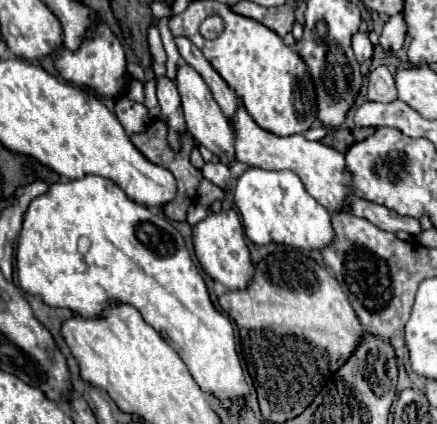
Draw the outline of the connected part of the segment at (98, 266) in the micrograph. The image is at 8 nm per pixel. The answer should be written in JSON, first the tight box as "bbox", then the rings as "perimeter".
{"bbox":[16,174,248,408],"perimeter":[[[88,174],[80,180],[54,182],[46,194],[34,198],[18,234],[16,268],[22,290],[42,296],[48,306],[70,308],[86,318],[98,316],[112,298],[136,306],[142,318],[180,354],[204,392],[220,398],[226,408],[232,400],[246,398],[248,384],[236,354],[234,328],[230,320],[214,308],[180,232],[158,212],[130,200],[116,182]]]}

